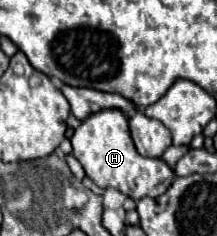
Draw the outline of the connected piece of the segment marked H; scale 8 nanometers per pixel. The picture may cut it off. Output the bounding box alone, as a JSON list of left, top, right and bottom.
[72,110,174,200]

